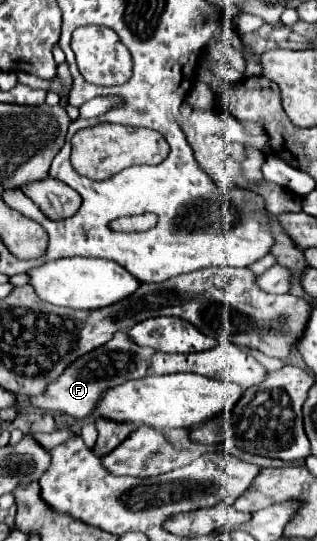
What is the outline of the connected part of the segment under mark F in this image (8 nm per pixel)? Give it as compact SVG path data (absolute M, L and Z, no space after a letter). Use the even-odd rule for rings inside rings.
M117 332L107 344L99 346L97 350L77 358L61 376L57 382L49 384L47 392L43 396L31 398L37 408L53 410L53 412L65 412L73 418L85 418L97 408L97 402L105 394L105 390L113 388L115 384L123 384L129 380L137 380L149 374L149 360L155 354L153 348L141 348L129 340L127 332Z

